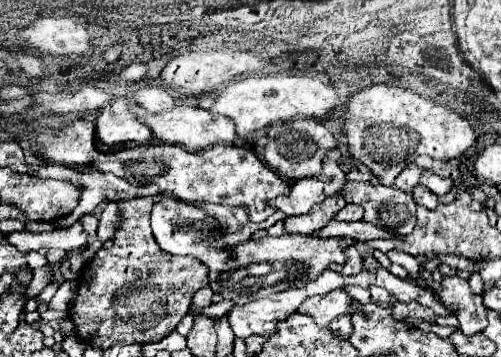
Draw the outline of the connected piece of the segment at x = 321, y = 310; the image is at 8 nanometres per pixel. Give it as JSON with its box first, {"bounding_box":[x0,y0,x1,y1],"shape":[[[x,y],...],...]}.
{"bounding_box":[299,289,359,327],"shape":[[[343,289],[331,291],[321,297],[311,297],[307,299],[301,307],[299,313],[315,317],[315,323],[319,327],[327,327],[335,317],[339,315],[353,315],[359,309],[359,301],[349,297]]]}

